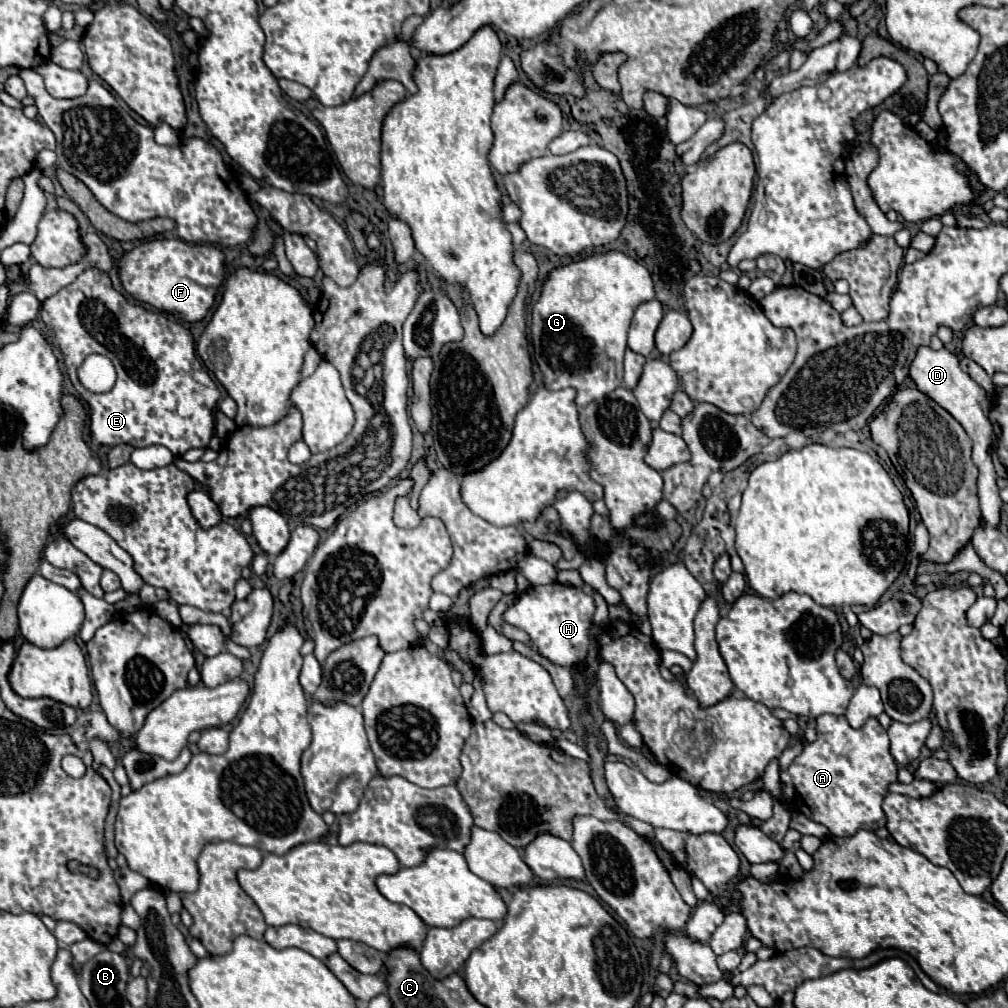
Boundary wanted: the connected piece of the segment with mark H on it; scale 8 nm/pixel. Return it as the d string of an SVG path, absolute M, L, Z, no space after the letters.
M552 582L548 586L530 586L512 604L512 626L524 630L530 636L536 650L552 664L574 668L584 662L592 644L590 626L594 610L594 598L584 594L580 588L564 586L558 582Z

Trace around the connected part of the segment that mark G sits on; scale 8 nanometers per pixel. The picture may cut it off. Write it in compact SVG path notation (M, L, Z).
M622 252L594 254L580 262L554 268L544 284L544 290L532 306L532 358L542 370L542 382L550 390L576 388L576 404L586 406L590 400L600 400L606 392L622 386L626 336L638 304L654 300L654 286L648 270Z

